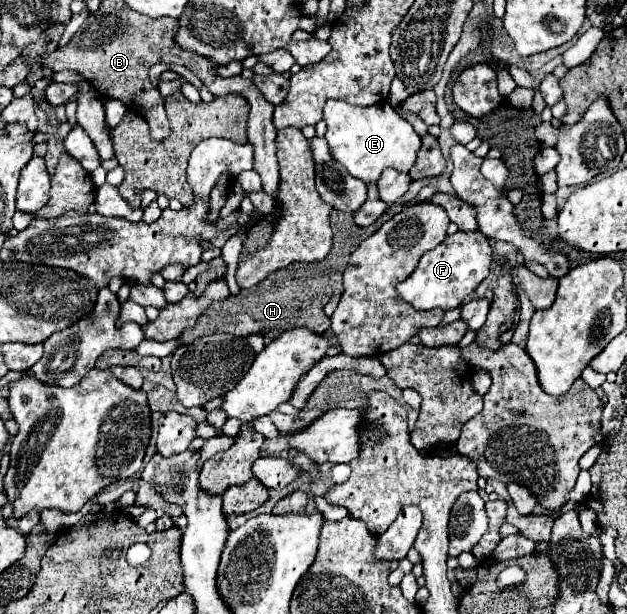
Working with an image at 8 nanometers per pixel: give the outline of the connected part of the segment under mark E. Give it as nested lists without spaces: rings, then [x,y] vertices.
[[[328,99],[324,105],[324,121],[328,125],[324,137],[328,141],[330,155],[334,155],[334,159],[342,163],[352,177],[364,183],[374,183],[386,167],[408,173],[422,145],[422,137],[414,127],[386,101],[370,107],[354,107],[346,101]]]

